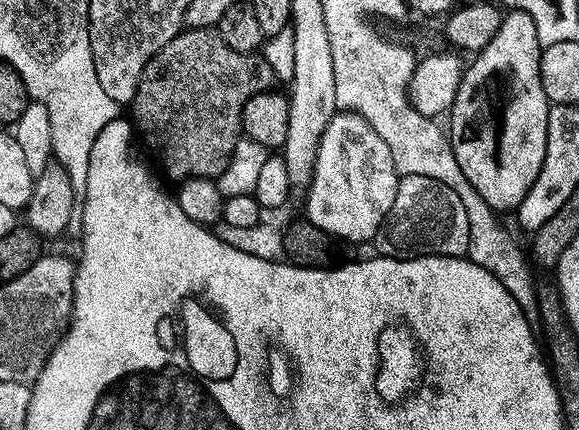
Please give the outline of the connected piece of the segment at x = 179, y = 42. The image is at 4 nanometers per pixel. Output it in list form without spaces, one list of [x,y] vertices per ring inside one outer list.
[[[184,28],[175,39],[171,39],[171,43],[167,43],[167,47],[163,47],[158,51],[147,63],[147,67],[143,71],[143,75],[139,79],[139,87],[135,91],[135,99],[131,106],[131,120],[138,138],[145,140],[145,145],[151,152],[157,156],[157,161],[176,179],[188,179],[190,177],[208,177],[216,179],[221,176],[221,173],[227,167],[229,156],[235,151],[239,140],[239,118],[243,107],[247,107],[247,99],[251,99],[251,95],[260,93],[261,90],[270,88],[271,77],[268,72],[259,64],[256,56],[240,53],[232,47],[227,47],[227,43],[223,43],[223,35],[219,35],[216,28],[208,29],[191,29]]]

